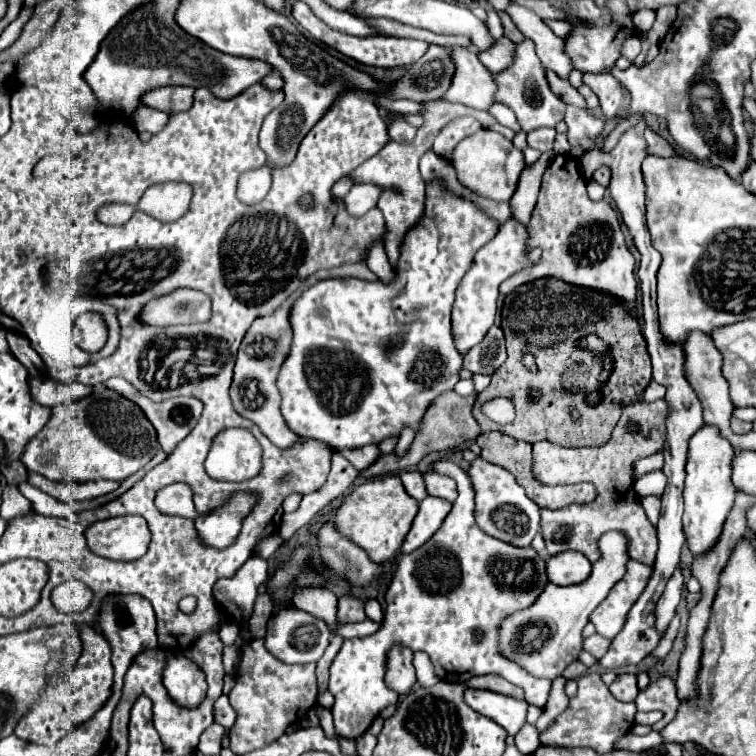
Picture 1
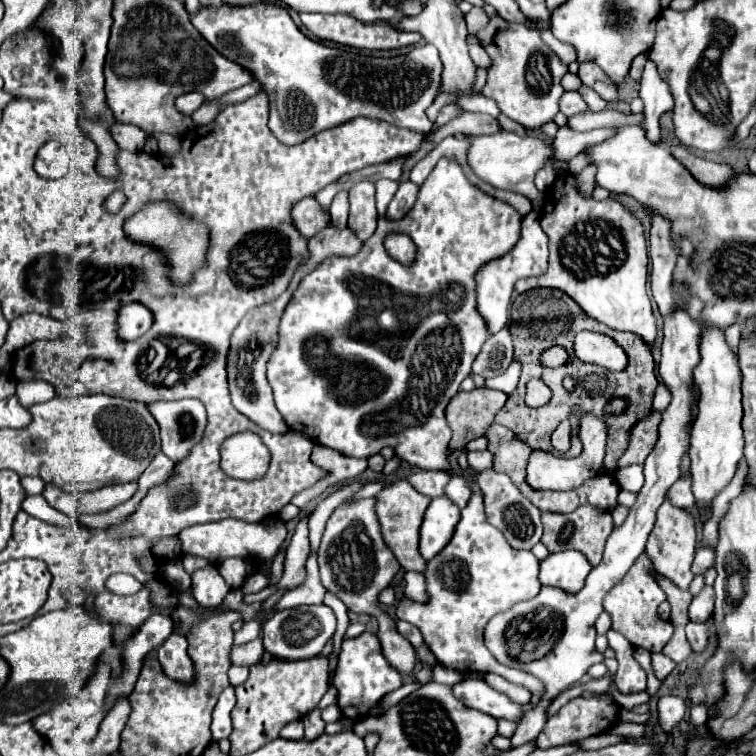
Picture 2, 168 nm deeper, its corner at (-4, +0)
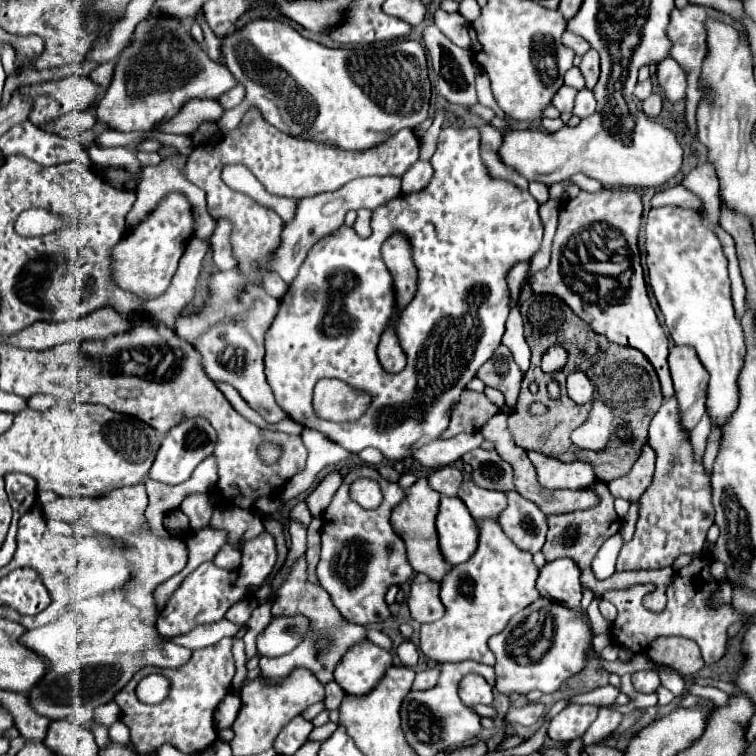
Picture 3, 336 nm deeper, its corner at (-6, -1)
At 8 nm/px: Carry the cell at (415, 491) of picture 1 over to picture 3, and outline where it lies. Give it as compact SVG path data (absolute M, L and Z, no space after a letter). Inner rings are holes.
M441 467L429 477L429 485L441 495L457 495L459 483L463 481L463 471L457 467Z

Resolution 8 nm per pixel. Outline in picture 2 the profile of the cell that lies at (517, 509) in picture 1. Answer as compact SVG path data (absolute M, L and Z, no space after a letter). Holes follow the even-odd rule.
M493 468L483 470L481 474L477 474L477 482L479 482L479 488L485 496L487 522L491 526L495 526L513 548L531 550L541 540L541 534L543 534L541 510L537 510L537 506L533 506L505 474L495 472Z

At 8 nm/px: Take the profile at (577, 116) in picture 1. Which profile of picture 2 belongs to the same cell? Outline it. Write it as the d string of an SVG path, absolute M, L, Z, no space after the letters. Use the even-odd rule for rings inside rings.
M565 92L563 98L561 98L561 102L559 102L559 106L561 106L561 112L563 112L567 118L577 116L577 114L583 114L583 112L589 110L589 108L585 106L585 100L579 96L579 92Z

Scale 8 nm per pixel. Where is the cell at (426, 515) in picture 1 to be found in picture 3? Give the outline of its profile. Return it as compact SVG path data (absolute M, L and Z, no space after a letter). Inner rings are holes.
M441 497L437 533L443 557L451 565L459 565L475 553L479 527L459 497Z

